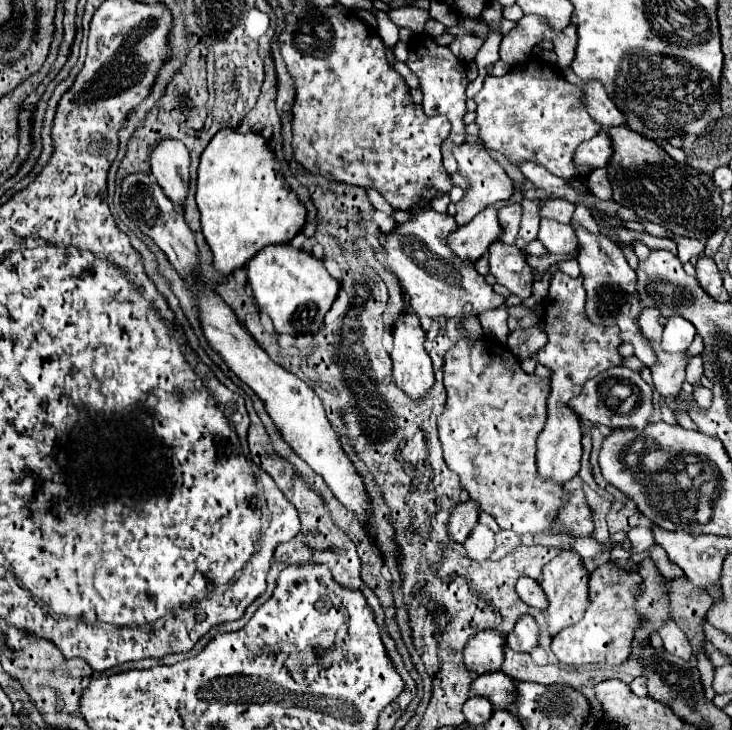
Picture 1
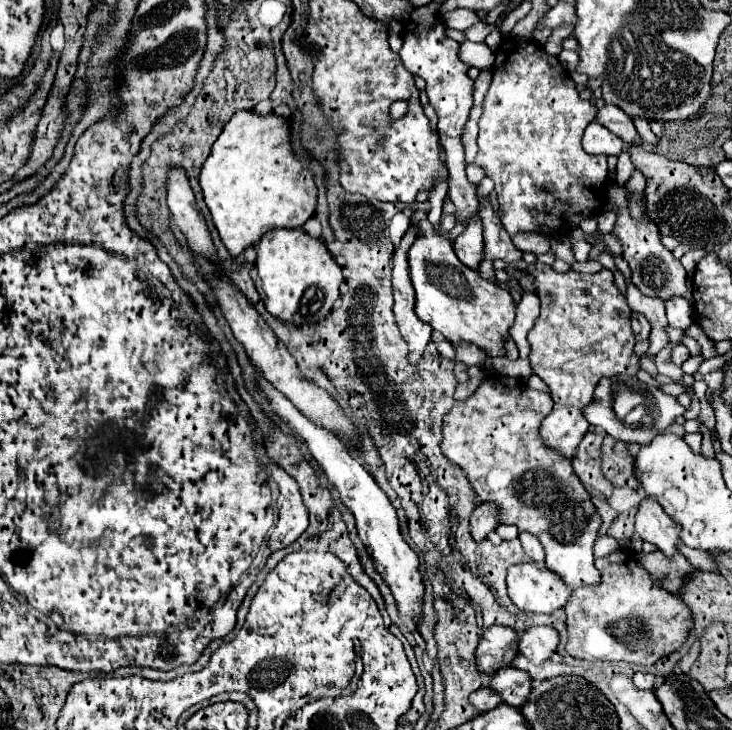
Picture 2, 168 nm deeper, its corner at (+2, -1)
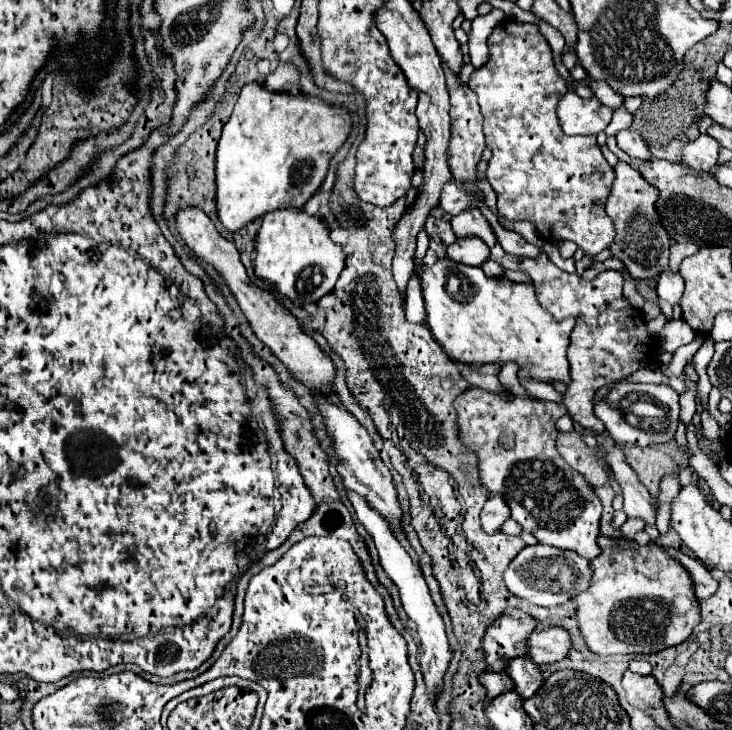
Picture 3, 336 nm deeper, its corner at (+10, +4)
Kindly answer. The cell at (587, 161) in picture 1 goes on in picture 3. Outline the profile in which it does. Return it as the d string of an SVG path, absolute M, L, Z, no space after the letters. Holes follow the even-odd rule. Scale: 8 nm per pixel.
M574 91L558 103L560 127L566 135L598 135L612 119L612 109L598 99L582 99Z

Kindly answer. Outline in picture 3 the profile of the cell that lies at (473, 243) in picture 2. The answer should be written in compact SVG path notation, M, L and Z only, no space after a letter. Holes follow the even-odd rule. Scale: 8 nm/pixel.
M476 235L460 237L452 245L448 245L448 257L456 263L480 267L488 259L488 255L490 255L490 251L488 251L486 243L482 239L478 239Z

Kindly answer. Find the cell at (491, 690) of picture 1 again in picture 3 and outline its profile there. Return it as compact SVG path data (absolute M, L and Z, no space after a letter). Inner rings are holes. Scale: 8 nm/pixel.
M516 657L512 659L504 673L514 681L514 691L522 697L522 699L530 699L536 689L542 685L542 673L540 669L530 661L530 659L524 659L524 657Z

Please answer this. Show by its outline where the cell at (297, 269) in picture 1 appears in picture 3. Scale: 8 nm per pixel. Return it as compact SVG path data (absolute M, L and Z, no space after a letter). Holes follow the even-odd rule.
M288 209L272 211L262 217L262 227L256 235L254 273L292 303L308 305L328 295L344 269L344 259L342 247L328 237L328 227L322 219Z

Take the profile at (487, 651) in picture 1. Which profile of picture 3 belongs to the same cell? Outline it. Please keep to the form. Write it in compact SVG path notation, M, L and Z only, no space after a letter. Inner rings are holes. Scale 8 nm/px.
M508 609L482 637L482 653L488 671L502 671L514 657L526 653L526 637L536 629L534 619L518 609Z

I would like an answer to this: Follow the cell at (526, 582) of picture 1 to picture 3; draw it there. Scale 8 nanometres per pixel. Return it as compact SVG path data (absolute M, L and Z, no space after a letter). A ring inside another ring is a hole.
M548 545L524 547L506 567L504 583L510 595L526 599L538 607L556 607L568 599L574 599L580 591L590 585L592 569L586 559L582 559L574 551L562 551Z

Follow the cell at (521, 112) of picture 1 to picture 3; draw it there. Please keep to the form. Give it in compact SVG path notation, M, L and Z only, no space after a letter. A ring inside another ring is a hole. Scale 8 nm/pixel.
M504 19L490 33L488 45L490 59L474 73L470 89L478 95L478 105L484 115L486 145L492 151L486 177L498 195L498 215L502 215L506 221L530 221L548 241L574 241L584 249L586 255L600 253L602 249L610 247L614 239L614 225L604 211L614 169L600 153L596 137L570 137L562 131L556 105L568 89L556 71L548 41L540 35L536 25Z

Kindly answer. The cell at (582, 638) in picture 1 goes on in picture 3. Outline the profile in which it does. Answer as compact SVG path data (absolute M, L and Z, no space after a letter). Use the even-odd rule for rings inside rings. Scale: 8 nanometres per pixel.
M600 535L598 545L602 553L590 563L590 587L574 597L578 629L588 649L598 655L648 655L684 643L692 635L692 629L700 623L700 605L694 597L692 579L686 569L654 543L642 547L636 541Z

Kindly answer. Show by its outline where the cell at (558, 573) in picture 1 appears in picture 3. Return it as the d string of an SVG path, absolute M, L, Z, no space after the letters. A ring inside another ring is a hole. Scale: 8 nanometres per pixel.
M470 387L458 399L454 401L454 409L458 413L456 427L458 427L458 441L464 447L470 447L478 459L478 471L480 471L480 483L490 493L500 493L504 501L508 501L512 519L522 525L524 531L530 531L538 543L554 545L558 549L576 551L582 555L582 559L592 561L600 547L596 543L596 537L600 535L598 523L602 505L592 491L592 487L584 481L584 477L574 471L558 453L556 449L556 419L566 415L566 407L560 403L548 403L540 399L530 397L516 397L510 393L494 393L480 387Z

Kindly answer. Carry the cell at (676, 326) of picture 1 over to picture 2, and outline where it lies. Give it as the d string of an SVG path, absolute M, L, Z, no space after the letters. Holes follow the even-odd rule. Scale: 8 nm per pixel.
M670 296L664 304L666 304L668 324L686 332L686 328L692 324L692 304L690 304L690 300L684 298L684 296Z

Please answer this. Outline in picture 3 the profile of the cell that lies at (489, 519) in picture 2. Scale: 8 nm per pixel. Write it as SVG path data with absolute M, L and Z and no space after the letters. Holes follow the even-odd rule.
M490 495L480 513L480 525L486 533L496 533L500 525L510 517L510 509L500 495Z

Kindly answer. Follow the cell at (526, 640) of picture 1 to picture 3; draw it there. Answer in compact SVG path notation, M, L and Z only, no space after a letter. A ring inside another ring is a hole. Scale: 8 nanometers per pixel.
M538 627L528 637L528 655L536 665L560 661L570 651L570 635L562 627Z

